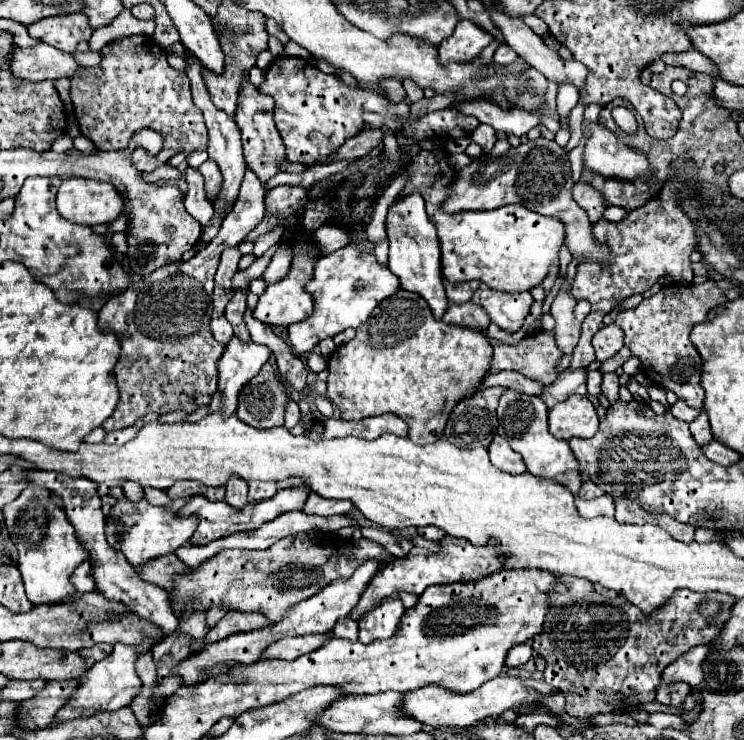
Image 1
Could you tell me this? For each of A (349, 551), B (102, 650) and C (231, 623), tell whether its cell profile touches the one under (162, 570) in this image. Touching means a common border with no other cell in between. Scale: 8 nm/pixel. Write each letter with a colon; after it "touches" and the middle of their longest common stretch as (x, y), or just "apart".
A: touches (176, 577)
B: apart
C: apart

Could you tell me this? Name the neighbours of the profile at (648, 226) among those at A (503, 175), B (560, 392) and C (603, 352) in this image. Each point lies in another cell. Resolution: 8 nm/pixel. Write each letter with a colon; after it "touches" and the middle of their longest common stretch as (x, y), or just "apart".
A: touches (598, 242)
B: touches (577, 368)
C: touches (592, 343)

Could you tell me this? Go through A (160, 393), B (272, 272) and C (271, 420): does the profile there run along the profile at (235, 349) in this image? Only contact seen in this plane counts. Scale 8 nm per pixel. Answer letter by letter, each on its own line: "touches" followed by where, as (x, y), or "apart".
A: touches (217, 368)
B: apart
C: touches (248, 383)

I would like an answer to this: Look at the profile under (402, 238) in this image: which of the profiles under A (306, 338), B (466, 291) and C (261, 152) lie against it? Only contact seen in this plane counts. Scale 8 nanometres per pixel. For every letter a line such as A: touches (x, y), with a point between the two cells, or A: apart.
A: touches (396, 276)
B: touches (445, 292)
C: apart

